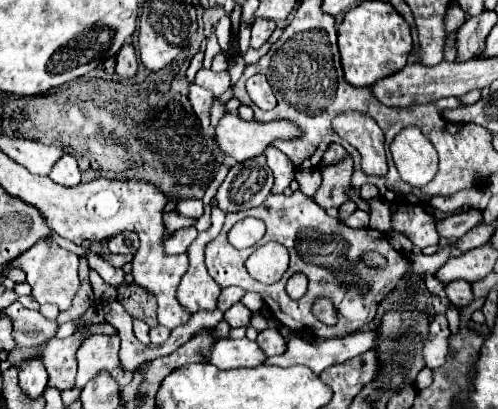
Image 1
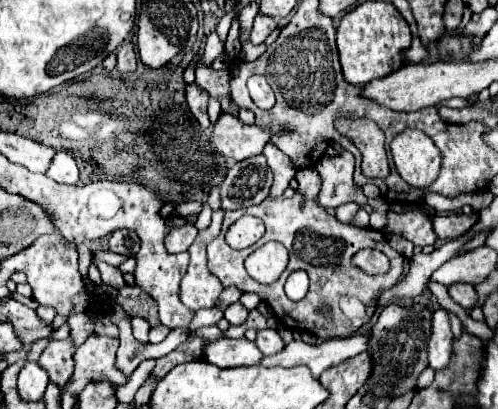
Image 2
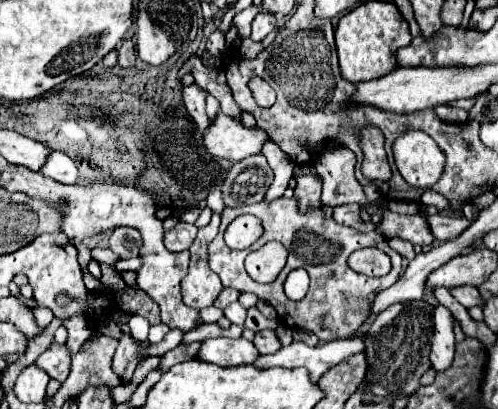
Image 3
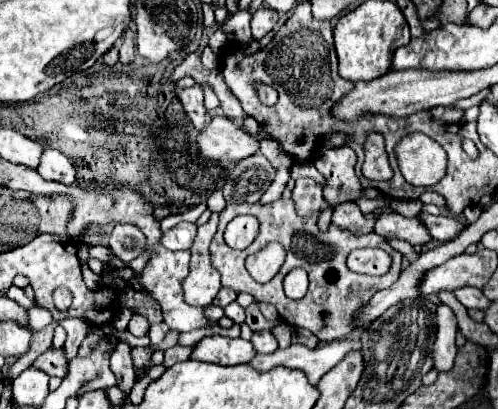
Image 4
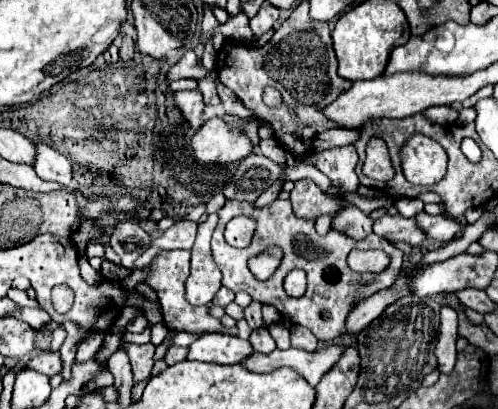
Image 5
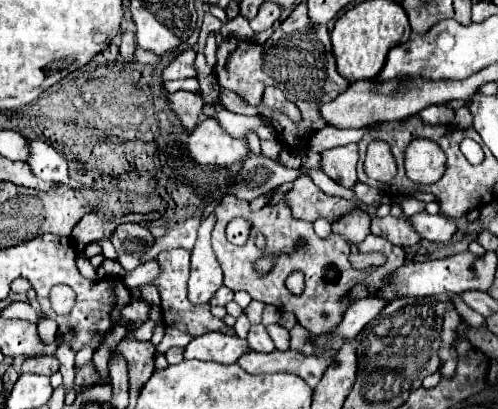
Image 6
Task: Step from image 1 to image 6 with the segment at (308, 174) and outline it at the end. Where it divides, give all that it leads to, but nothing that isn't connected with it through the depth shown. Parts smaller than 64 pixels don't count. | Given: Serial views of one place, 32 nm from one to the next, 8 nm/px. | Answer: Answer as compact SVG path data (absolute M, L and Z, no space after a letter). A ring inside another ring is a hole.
M302 175L294 181L292 190L286 194L286 202L290 204L292 216L306 222L314 222L316 218L328 218L334 222L348 210L356 208L354 202L324 194L308 175Z

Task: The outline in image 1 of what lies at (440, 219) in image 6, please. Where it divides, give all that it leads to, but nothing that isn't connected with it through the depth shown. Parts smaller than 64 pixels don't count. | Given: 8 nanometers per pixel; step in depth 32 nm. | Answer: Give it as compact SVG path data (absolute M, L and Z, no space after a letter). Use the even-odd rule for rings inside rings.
M470 208L468 212L456 212L450 214L444 220L438 220L436 228L440 228L440 236L446 240L458 240L460 236L464 236L470 228L474 228L476 224L482 222L482 210L474 210Z

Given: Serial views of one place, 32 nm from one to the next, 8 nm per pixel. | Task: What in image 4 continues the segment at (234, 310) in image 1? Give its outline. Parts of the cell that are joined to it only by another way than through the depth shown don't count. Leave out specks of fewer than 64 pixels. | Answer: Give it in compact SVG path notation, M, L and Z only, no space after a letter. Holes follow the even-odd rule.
M232 302L232 304L228 304L226 308L224 308L224 314L234 322L234 324L242 324L244 322L244 318L246 318L246 314L244 314L244 308L238 304L238 302Z

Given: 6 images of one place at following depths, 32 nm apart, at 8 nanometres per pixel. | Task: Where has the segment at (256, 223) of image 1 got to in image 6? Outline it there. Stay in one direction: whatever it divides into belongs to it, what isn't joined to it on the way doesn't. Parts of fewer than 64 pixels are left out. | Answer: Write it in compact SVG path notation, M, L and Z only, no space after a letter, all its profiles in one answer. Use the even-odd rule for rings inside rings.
M234 218L228 228L226 228L226 238L236 244L236 246L242 246L248 242L248 236L250 236L250 220L244 220L244 218Z

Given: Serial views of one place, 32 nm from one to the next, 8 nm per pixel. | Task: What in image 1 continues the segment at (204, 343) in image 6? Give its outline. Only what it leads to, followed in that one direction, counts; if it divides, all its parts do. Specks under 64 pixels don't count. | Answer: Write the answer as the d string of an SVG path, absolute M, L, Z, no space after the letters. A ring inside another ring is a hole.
M248 338L242 340L216 340L212 346L210 362L220 370L234 370L234 368L256 368L264 364L266 354L260 346Z

